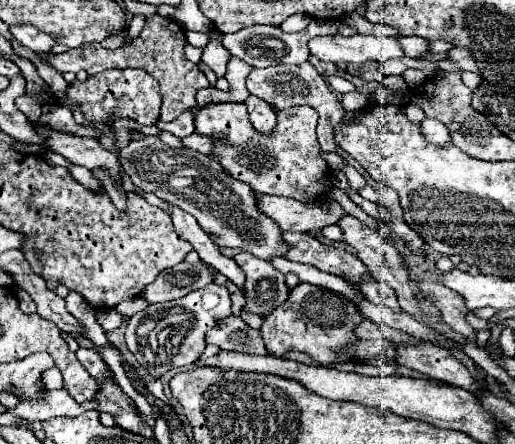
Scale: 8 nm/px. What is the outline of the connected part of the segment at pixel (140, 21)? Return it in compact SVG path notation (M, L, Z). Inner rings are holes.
M133 16L132 23L130 23L130 27L128 27L128 39L126 39L126 43L124 43L124 45L132 43L132 41L138 37L144 27L145 21L146 19L143 16Z

